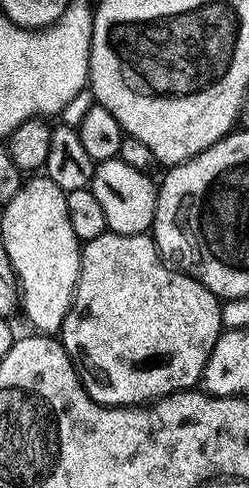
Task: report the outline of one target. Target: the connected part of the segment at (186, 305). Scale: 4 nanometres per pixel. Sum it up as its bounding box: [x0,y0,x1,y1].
[59,233,222,407]

